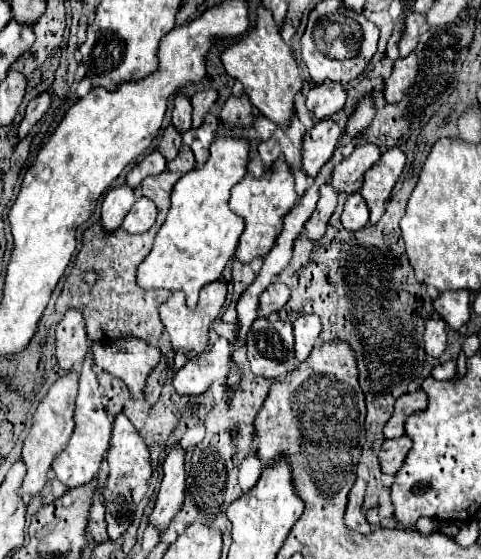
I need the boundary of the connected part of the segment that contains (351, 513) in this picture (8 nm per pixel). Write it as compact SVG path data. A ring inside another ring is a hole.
M357 479L353 489L349 491L349 503L347 503L347 511L345 511L345 523L347 527L359 531L359 533L371 533L371 527L365 519L365 511L363 511L363 495L365 495L365 487L367 483L363 479Z

